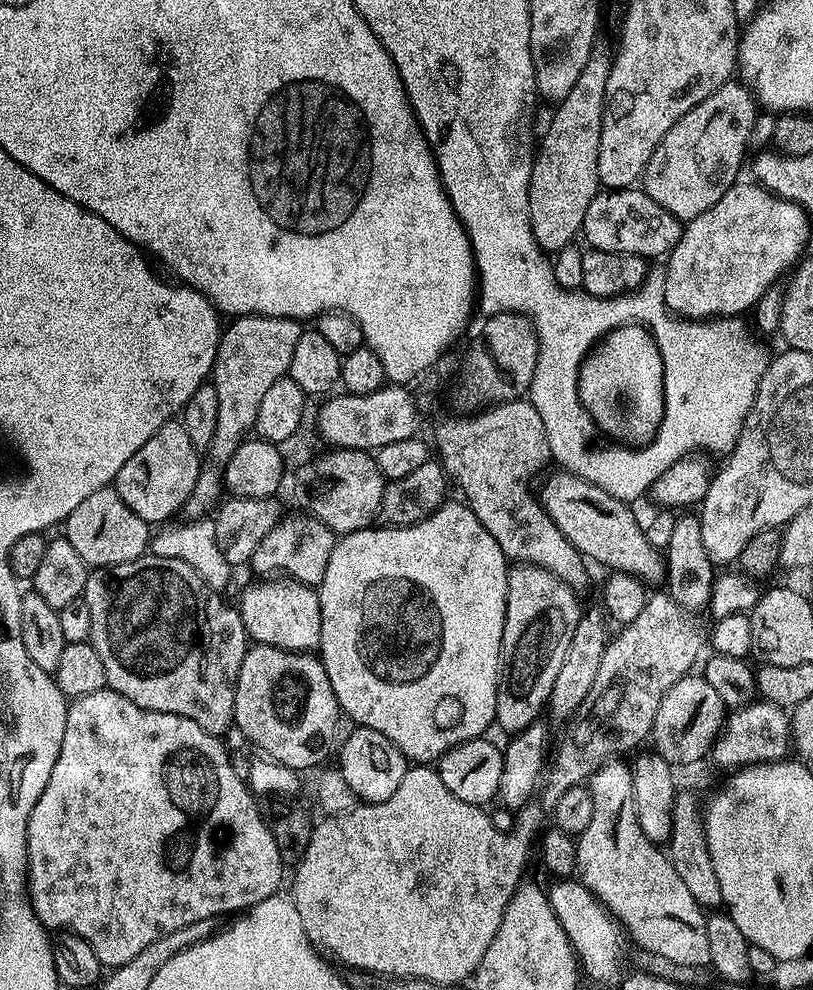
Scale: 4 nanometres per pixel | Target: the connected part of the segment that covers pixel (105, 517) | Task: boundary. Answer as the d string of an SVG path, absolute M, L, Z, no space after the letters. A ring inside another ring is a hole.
M112 486L94 490L94 494L90 494L90 498L83 499L68 515L68 519L63 521L63 528L63 539L68 540L70 546L74 546L74 550L78 550L78 558L82 558L85 564L92 568L109 568L118 566L122 562L136 560L145 555L150 548L150 525L142 518L138 518L138 514L134 514L134 510L130 510L130 506L126 506L126 502L122 502L122 498Z

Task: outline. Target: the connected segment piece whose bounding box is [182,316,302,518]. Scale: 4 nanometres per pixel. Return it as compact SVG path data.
M237 316L229 324L232 325L221 331L210 377L214 394L218 396L214 438L201 459L194 490L182 509L183 515L188 518L203 517L207 513L204 511L221 499L226 466L236 447L255 429L262 394L266 394L266 390L270 390L270 386L274 386L274 382L287 373L294 346L302 331L301 321L273 316Z

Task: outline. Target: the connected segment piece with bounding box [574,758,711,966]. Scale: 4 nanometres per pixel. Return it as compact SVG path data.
M609 760L586 781L592 795L592 813L587 813L586 827L574 844L574 864L580 867L579 883L619 921L623 931L627 935L629 932L645 953L661 955L681 966L709 965L705 913L700 913L697 897L686 890L671 859L642 834L634 806L632 769L622 761Z

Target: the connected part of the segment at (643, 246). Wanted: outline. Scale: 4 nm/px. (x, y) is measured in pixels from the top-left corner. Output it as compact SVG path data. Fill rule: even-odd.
M636 186L615 190L600 190L586 204L582 238L589 249L598 252L613 252L619 256L667 257L678 242L682 231L681 221L673 218Z

